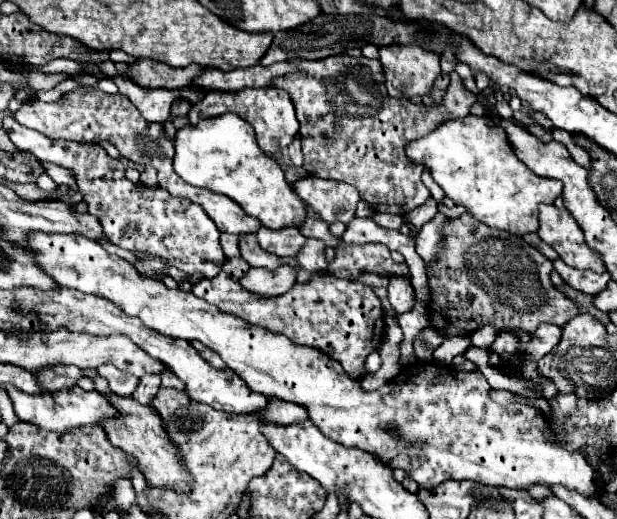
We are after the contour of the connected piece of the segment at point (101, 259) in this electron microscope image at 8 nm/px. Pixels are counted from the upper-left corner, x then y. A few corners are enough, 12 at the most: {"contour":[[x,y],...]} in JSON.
{"contour":[[82,235],[34,261],[200,341],[326,437],[404,469],[596,499],[546,417],[480,371],[414,361],[364,391],[334,357],[142,277]]}

